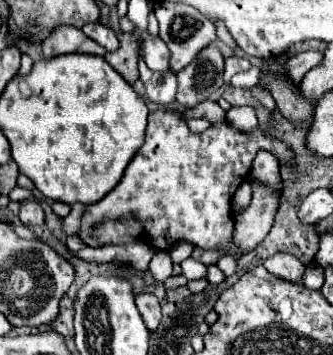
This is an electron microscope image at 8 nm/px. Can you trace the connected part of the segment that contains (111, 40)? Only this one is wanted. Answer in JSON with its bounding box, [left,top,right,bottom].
[81,22,119,52]

